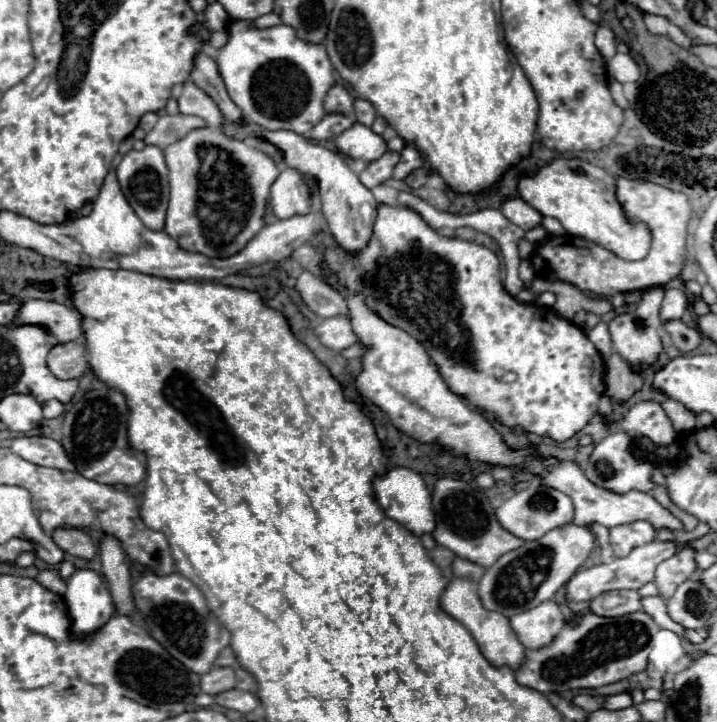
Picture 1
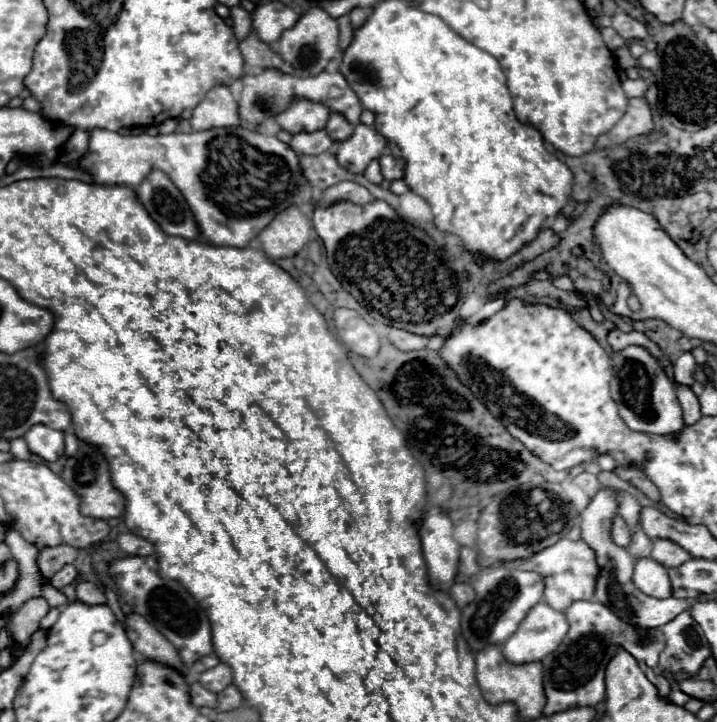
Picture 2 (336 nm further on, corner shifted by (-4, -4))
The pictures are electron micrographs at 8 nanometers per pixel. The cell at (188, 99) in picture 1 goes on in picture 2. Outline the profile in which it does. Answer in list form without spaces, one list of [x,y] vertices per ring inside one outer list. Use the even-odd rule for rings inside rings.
[[[228,86],[212,88],[206,98],[192,110],[190,118],[192,130],[208,130],[220,126],[242,126],[242,120],[236,112],[236,100],[230,94]]]

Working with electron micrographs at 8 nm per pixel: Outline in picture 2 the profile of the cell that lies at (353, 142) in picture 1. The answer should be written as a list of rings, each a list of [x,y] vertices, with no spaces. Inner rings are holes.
[[[358,124],[348,140],[338,142],[336,146],[336,160],[340,166],[354,174],[362,174],[366,166],[380,158],[388,140],[372,126]]]

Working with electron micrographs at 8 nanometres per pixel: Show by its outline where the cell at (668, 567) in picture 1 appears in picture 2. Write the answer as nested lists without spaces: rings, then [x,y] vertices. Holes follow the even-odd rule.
[[[656,538],[654,548],[652,548],[652,558],[656,562],[660,562],[664,568],[674,568],[674,566],[688,562],[692,556],[684,548],[680,548],[678,544],[674,544],[670,540]]]

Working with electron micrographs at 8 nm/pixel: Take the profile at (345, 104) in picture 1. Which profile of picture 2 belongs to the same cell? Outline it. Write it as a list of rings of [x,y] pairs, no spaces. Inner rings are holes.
[[[330,112],[326,132],[332,136],[332,140],[340,142],[340,140],[346,140],[354,132],[354,126],[348,124],[348,120],[344,120],[344,116],[340,116],[338,112]]]

